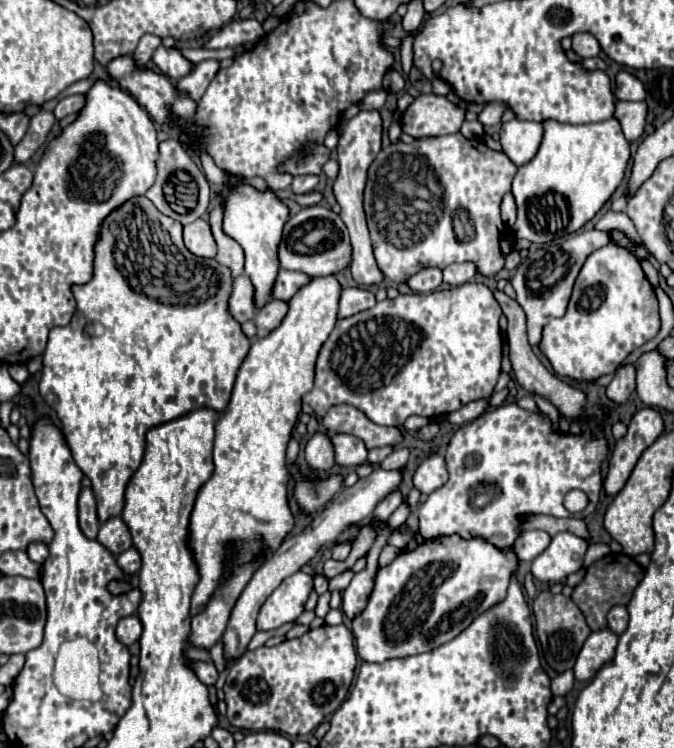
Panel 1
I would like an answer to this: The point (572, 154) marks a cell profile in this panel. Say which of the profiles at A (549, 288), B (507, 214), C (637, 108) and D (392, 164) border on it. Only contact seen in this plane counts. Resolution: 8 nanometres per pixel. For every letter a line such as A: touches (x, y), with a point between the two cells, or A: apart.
A: touches (544, 245)
B: touches (517, 208)
C: touches (621, 129)
D: touches (513, 178)

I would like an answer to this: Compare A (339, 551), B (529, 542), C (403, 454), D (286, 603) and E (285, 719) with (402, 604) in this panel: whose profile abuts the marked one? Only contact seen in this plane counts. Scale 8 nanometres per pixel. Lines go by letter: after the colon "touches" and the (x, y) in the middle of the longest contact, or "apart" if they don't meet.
A: apart
B: touches (516, 554)
C: apart
D: apart
E: touches (354, 641)

